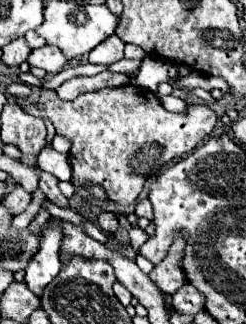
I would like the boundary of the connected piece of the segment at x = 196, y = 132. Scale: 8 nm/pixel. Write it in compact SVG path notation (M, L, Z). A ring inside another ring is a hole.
M135 85L107 87L107 89L83 93L73 101L63 101L63 99L53 99L47 103L25 101L23 109L35 117L41 117L41 113L43 113L55 125L55 131L71 141L69 161L73 167L71 181L75 185L99 183L105 187L109 199L117 205L123 205L123 207L135 205L139 193L145 187L145 181L167 165L165 159L173 159L173 157L181 159L187 153L191 153L199 145L199 141L203 141L213 131L213 127L217 123L217 115L209 105L187 103L185 113L169 113L161 107L161 103L153 91L143 89L143 87L135 87Z

